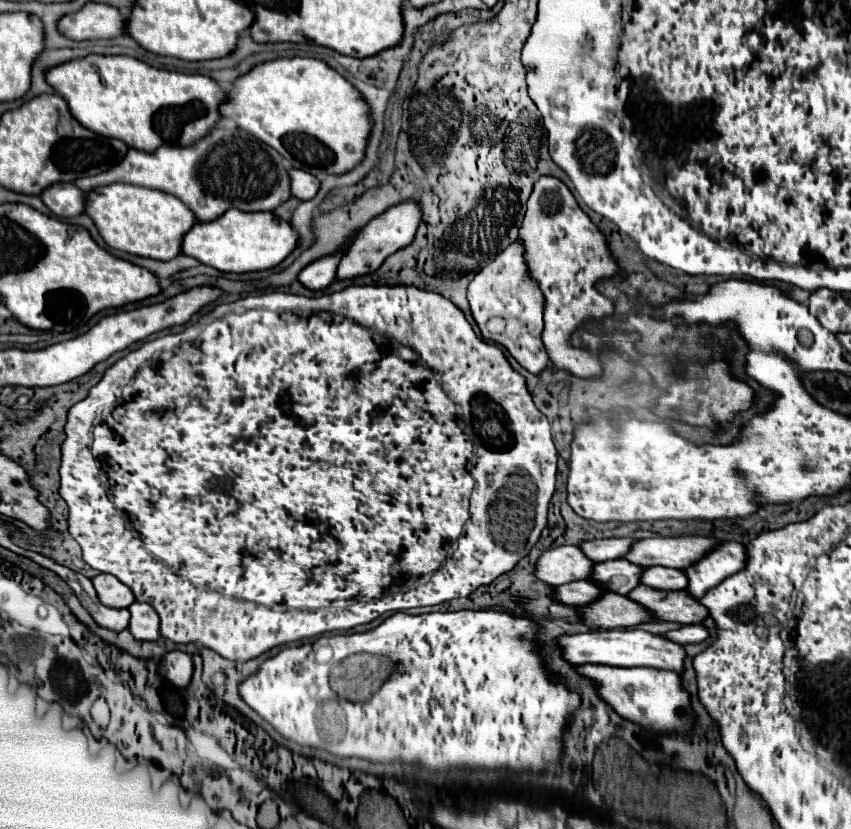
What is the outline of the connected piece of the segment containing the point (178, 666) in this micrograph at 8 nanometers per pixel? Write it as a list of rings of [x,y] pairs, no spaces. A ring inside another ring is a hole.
[[[182,650],[166,652],[166,656],[160,660],[160,674],[166,676],[168,682],[172,682],[176,688],[186,688],[192,680],[194,662],[192,656]]]

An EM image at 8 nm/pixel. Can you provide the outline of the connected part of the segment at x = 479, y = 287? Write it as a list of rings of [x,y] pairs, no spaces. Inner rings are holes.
[[[520,240],[510,244],[474,276],[468,286],[468,302],[472,316],[486,340],[506,346],[510,354],[532,374],[538,374],[548,366],[550,358],[540,338],[544,296],[538,288],[538,282],[530,276],[530,272],[526,272],[526,258]]]

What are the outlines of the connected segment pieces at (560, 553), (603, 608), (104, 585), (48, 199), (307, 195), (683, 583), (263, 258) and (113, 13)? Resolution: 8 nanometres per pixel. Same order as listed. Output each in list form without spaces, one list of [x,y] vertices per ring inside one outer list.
[[[558,546],[546,550],[538,558],[536,576],[552,586],[562,586],[576,580],[590,580],[594,562],[588,556],[582,556],[578,546]]]
[[[606,592],[600,600],[582,606],[584,620],[592,628],[614,630],[614,628],[630,628],[644,622],[652,622],[650,612],[642,608],[642,604],[630,600],[628,596],[618,596],[614,592]]]
[[[98,574],[92,578],[92,584],[98,592],[98,598],[104,606],[110,608],[128,608],[134,602],[134,594],[126,584],[122,584],[116,576]]]
[[[52,184],[46,188],[46,194],[42,194],[40,200],[50,208],[52,214],[62,218],[84,212],[84,192],[74,184]]]
[[[292,168],[288,170],[288,176],[290,176],[290,192],[292,196],[300,198],[300,200],[310,200],[316,196],[318,192],[318,178],[304,172],[304,170],[298,170],[298,168]]]
[[[646,568],[640,582],[658,590],[686,590],[688,588],[686,574],[676,568]]]
[[[230,208],[222,218],[194,224],[194,228],[186,232],[186,240],[182,240],[182,254],[216,270],[240,274],[274,268],[294,250],[296,242],[298,236],[292,226],[272,212],[240,212]]]
[[[88,2],[78,12],[62,16],[58,20],[58,32],[72,40],[94,40],[112,38],[124,30],[124,18],[116,8]]]

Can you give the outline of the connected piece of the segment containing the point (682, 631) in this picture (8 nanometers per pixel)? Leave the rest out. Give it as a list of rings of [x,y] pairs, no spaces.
[[[686,624],[686,626],[680,626],[678,630],[666,632],[666,636],[678,644],[698,644],[708,638],[708,630],[702,624],[690,624],[690,626]]]

